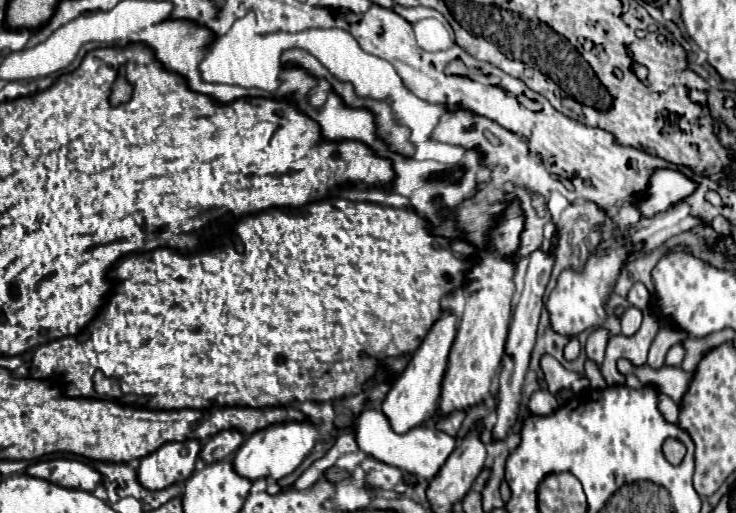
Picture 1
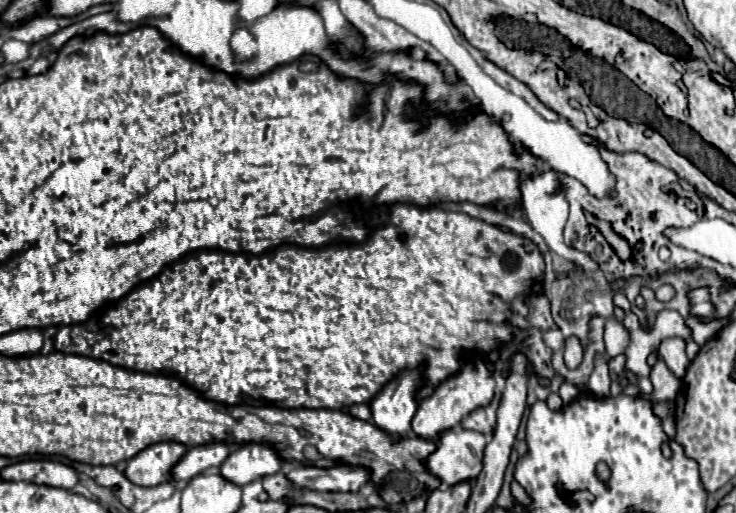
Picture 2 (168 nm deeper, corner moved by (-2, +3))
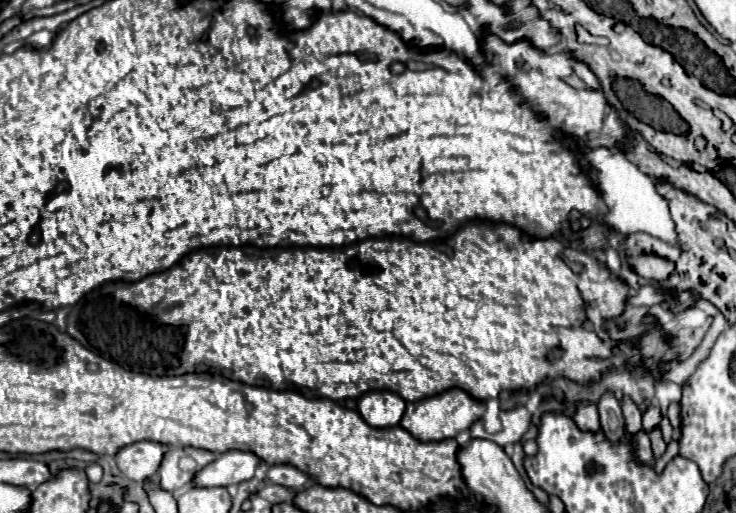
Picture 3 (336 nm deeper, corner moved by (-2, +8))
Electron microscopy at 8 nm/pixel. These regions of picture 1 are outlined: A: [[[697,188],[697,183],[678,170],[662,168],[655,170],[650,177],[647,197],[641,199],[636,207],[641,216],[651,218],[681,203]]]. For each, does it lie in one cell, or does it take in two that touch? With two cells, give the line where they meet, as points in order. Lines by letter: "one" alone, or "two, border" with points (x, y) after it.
A: one

